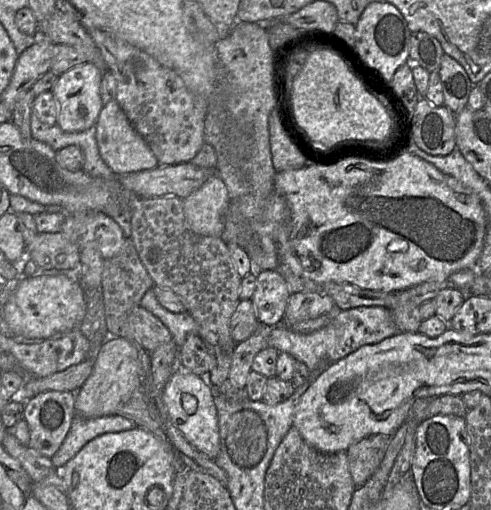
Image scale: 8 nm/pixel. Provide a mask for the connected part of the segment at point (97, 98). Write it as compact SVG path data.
M83 63L61 74L50 90L58 104L57 125L65 132L84 131L98 119L103 107L100 94L103 69L93 63Z

